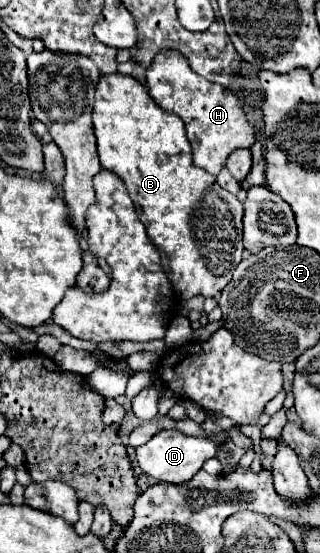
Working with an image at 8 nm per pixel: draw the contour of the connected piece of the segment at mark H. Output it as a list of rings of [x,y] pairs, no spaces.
[[[167,49],[163,53],[157,53],[153,59],[151,67],[147,69],[145,75],[145,85],[149,95],[155,99],[161,109],[177,113],[185,127],[187,127],[187,139],[193,147],[193,163],[195,167],[201,167],[209,171],[211,175],[219,175],[221,169],[225,167],[227,157],[235,149],[251,147],[255,143],[255,129],[247,121],[237,97],[233,95],[231,89],[211,83],[203,77],[199,77],[187,57],[175,49]]]

